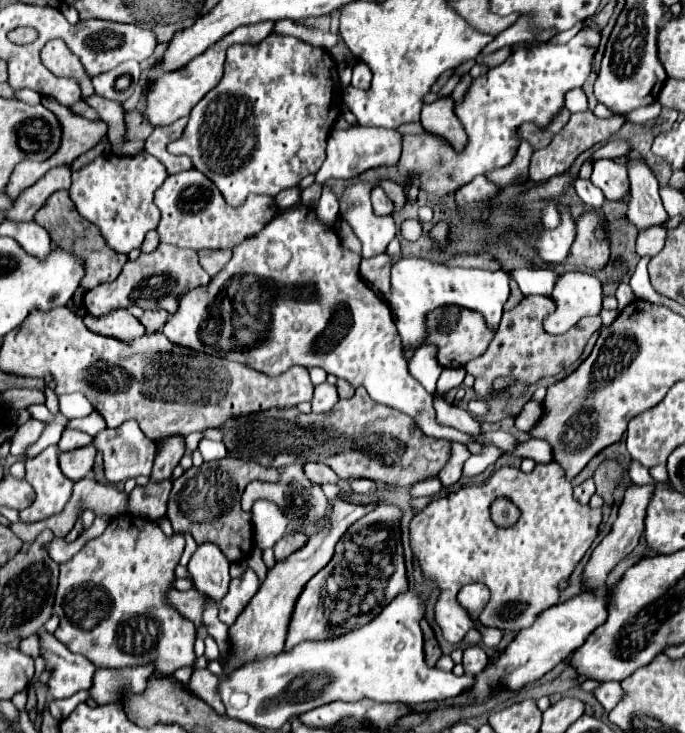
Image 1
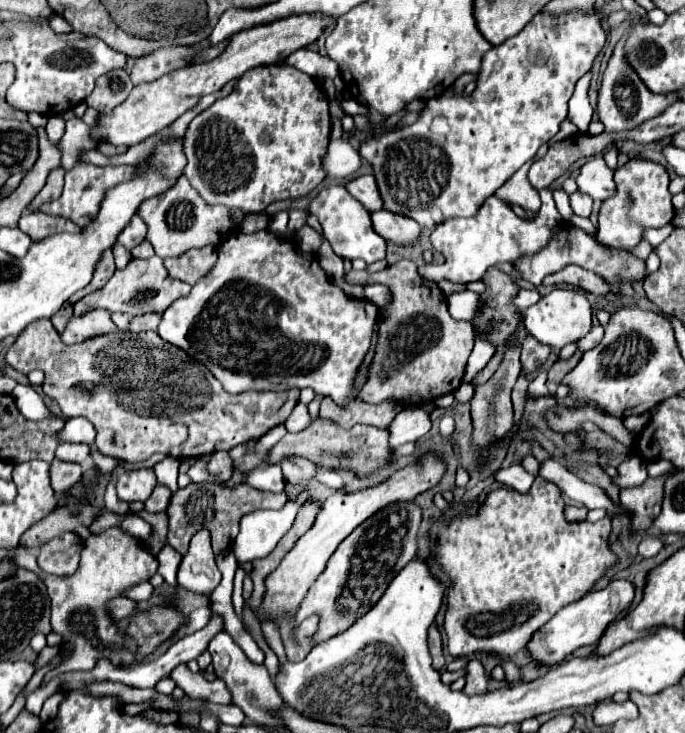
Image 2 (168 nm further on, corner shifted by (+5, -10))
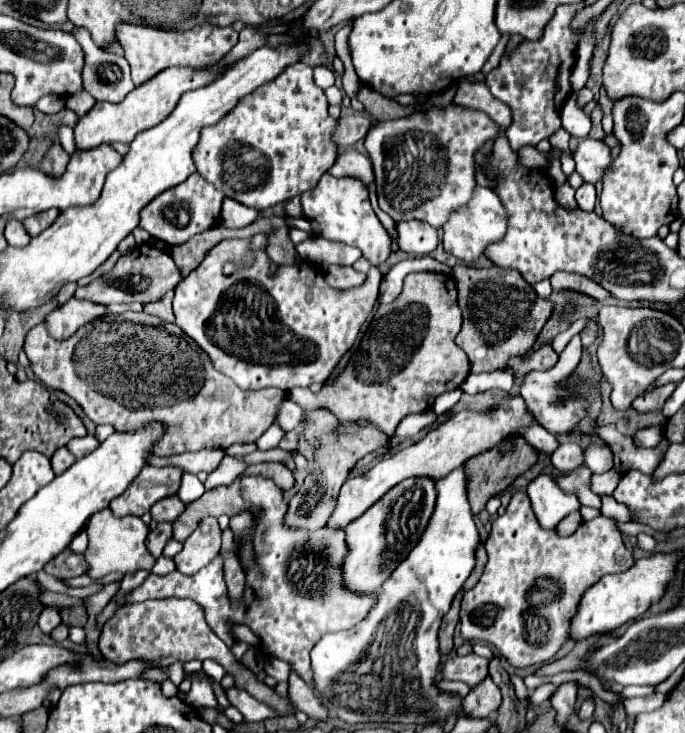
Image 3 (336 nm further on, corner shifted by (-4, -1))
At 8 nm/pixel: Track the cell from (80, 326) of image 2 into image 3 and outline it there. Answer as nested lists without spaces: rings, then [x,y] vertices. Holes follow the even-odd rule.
[[[71,297],[67,303],[53,309],[45,317],[45,325],[51,337],[61,341],[71,337],[79,329],[79,325],[85,325],[87,321],[93,321],[95,317],[101,317],[103,313],[105,313],[103,305],[91,305],[89,301],[79,301]]]

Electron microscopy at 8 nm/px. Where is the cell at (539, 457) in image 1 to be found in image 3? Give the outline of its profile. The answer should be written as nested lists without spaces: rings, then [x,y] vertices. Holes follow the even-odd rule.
[[[603,497],[601,515],[615,521],[627,521],[627,509],[623,509],[623,505],[619,505],[613,497]]]

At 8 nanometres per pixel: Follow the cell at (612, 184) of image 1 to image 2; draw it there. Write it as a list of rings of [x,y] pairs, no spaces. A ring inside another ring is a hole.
[[[596,156],[582,166],[576,182],[578,182],[580,192],[586,192],[590,198],[600,200],[600,202],[604,202],[616,194],[614,172],[606,166],[602,156]]]

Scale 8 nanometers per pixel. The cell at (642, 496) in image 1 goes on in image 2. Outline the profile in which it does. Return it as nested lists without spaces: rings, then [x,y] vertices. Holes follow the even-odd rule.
[[[648,478],[638,488],[620,490],[620,504],[628,510],[632,530],[644,532],[652,526],[662,508],[662,488],[662,478]]]

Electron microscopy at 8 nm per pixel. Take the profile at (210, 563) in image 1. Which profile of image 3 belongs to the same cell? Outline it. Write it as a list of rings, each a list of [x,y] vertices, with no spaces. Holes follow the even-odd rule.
[[[205,517],[199,527],[183,541],[183,549],[173,557],[177,571],[193,575],[217,557],[221,549],[221,529],[215,517]]]

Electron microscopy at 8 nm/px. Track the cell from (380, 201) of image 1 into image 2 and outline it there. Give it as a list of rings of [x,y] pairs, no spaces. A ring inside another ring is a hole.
[[[390,210],[372,212],[372,222],[374,222],[374,230],[384,240],[392,240],[396,244],[412,246],[416,244],[420,234],[418,222],[414,222],[412,218],[406,218],[404,214],[394,214]]]

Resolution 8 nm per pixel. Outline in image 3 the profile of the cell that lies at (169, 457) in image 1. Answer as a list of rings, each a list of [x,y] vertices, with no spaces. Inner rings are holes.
[[[169,497],[151,507],[151,517],[157,523],[163,523],[163,521],[173,523],[183,513],[183,509],[185,509],[185,505],[181,503],[179,497]]]

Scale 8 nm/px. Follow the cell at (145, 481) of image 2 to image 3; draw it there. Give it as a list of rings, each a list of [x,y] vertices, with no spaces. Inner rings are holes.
[[[147,465],[147,469],[141,471],[141,475],[133,481],[127,493],[111,501],[109,505],[111,513],[115,517],[125,517],[125,515],[143,517],[157,501],[177,495],[183,473],[185,473],[183,469],[173,465],[167,467]]]

